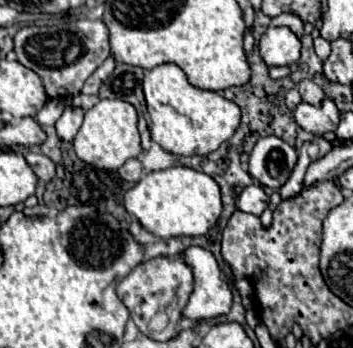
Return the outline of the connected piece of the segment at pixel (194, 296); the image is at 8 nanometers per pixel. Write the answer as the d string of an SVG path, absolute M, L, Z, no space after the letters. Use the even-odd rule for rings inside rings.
M190 246L180 256L194 272L194 290L182 310L182 316L190 320L210 320L228 314L232 306L232 292L222 280L220 266L212 252L200 246Z

